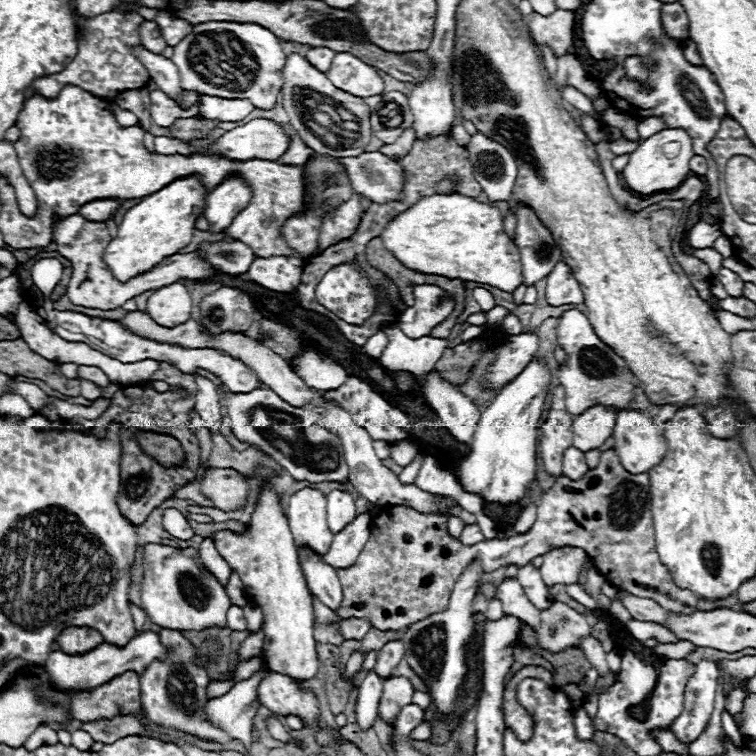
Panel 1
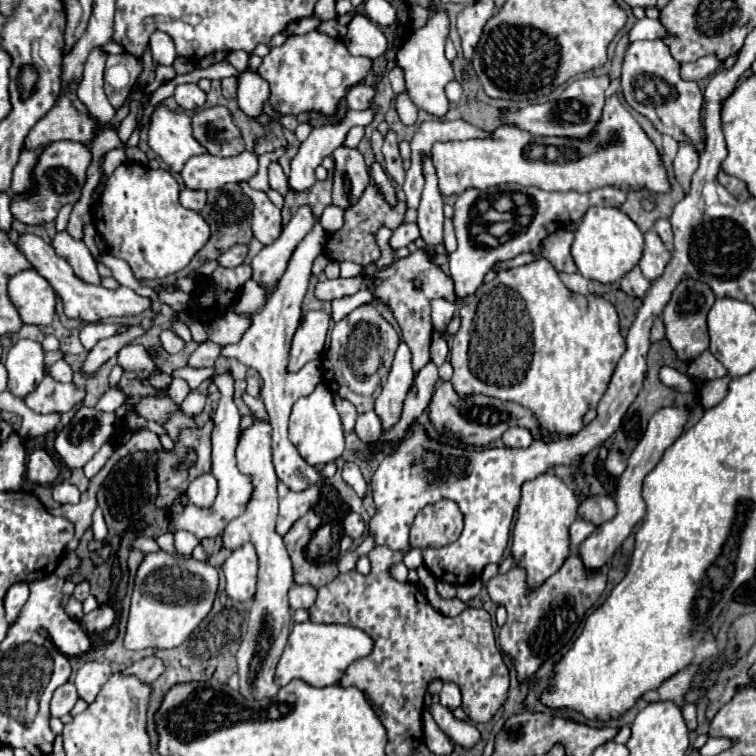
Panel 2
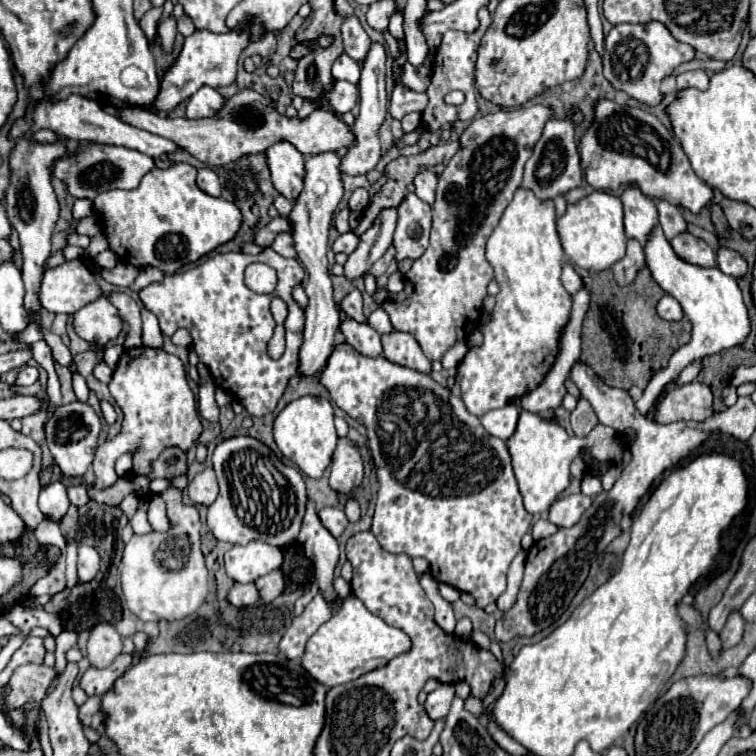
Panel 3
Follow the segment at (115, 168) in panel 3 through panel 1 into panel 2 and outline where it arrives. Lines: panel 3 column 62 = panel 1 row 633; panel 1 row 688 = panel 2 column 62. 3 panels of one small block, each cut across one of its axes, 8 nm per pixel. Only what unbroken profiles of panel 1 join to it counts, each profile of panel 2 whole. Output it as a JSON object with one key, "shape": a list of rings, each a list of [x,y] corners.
{"shape":[[[80,142],[48,144],[40,152],[40,158],[32,170],[32,178],[36,182],[36,194],[32,194],[32,198],[12,198],[10,202],[12,216],[22,224],[30,224],[30,226],[52,222],[64,204],[76,202],[80,198],[80,190],[86,182],[86,168],[90,160],[92,160],[90,150]]]}

